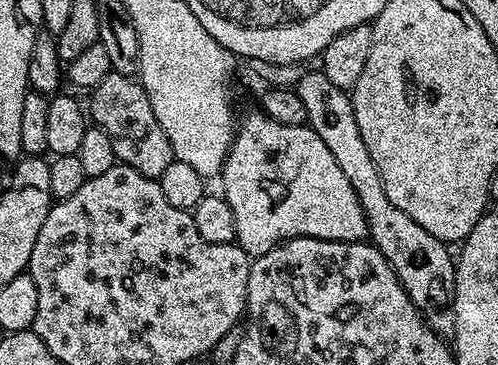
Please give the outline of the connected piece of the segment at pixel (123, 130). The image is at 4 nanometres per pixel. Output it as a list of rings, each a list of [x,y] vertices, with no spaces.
[[[113,70],[89,93],[88,116],[91,121],[112,141],[114,159],[117,163],[132,166],[145,176],[159,177],[168,170],[174,160],[174,151],[168,142],[168,134],[160,130],[156,114],[152,114],[152,102],[135,77],[125,76]]]

